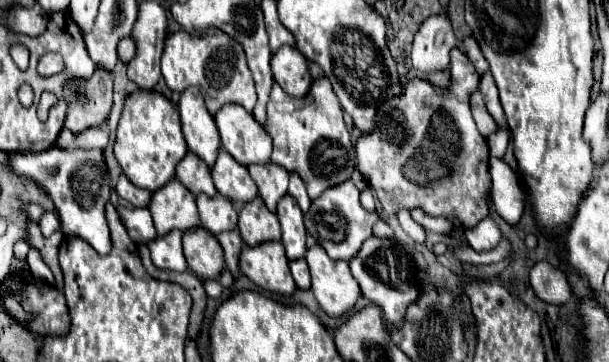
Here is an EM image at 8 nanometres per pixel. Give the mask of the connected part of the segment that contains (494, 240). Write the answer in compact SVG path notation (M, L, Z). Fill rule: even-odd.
M490 217L482 219L472 231L464 231L464 235L466 235L468 245L474 251L478 251L478 253L480 251L492 251L492 249L496 249L498 243L504 237L500 225L494 219L490 219Z

